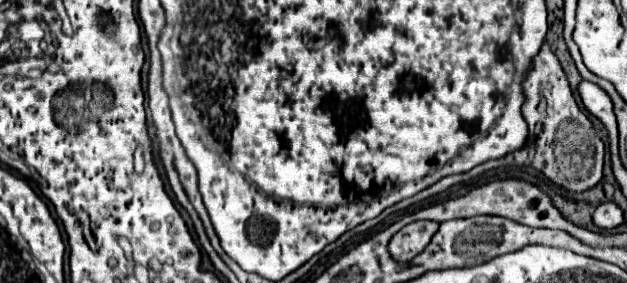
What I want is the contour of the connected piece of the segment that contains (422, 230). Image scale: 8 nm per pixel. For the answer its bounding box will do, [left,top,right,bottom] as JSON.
[388,220,438,262]

